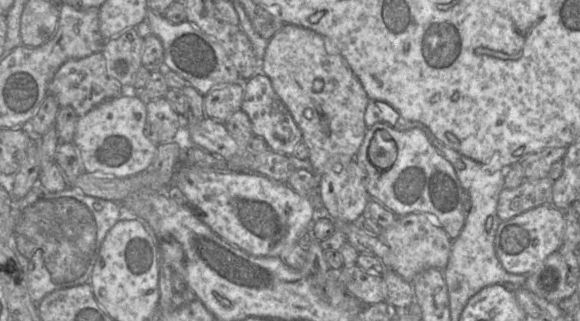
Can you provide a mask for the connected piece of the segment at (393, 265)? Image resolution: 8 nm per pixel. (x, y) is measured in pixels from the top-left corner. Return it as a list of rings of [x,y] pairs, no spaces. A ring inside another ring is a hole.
[[[423,213],[397,217],[389,227],[382,228],[379,237],[390,248],[389,267],[410,283],[418,273],[428,268],[445,270],[453,241],[431,216]]]

